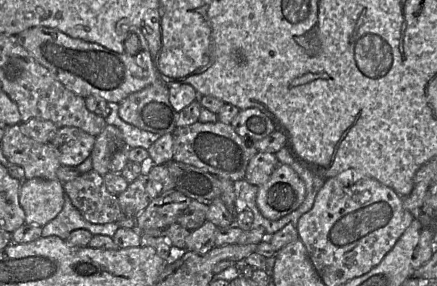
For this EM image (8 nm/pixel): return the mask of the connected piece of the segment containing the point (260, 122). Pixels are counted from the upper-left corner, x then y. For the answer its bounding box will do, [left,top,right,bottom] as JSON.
[230,108,275,141]

